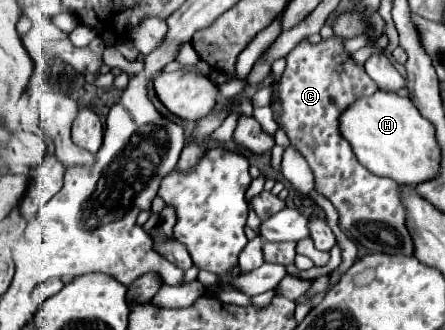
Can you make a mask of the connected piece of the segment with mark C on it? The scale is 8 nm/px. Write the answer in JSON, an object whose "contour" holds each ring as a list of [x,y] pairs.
{"contour":[[[336,36],[327,40],[323,39],[315,45],[309,43],[307,39],[301,41],[287,55],[287,67],[283,71],[283,77],[281,77],[279,85],[273,85],[273,89],[279,89],[279,95],[281,95],[281,105],[283,105],[281,125],[291,141],[291,147],[295,147],[307,159],[307,163],[315,175],[315,181],[317,181],[315,183],[317,191],[321,195],[325,195],[339,211],[341,229],[373,253],[401,253],[401,255],[413,257],[415,247],[413,247],[411,233],[405,225],[407,209],[399,199],[399,191],[397,191],[399,183],[393,179],[377,177],[377,175],[369,173],[369,169],[365,169],[357,161],[349,141],[345,141],[345,137],[339,135],[341,113],[345,109],[349,109],[349,105],[353,105],[353,101],[365,97],[365,95],[373,95],[377,91],[377,85],[367,77],[365,69],[355,65],[355,61],[344,51],[343,38]]]}

